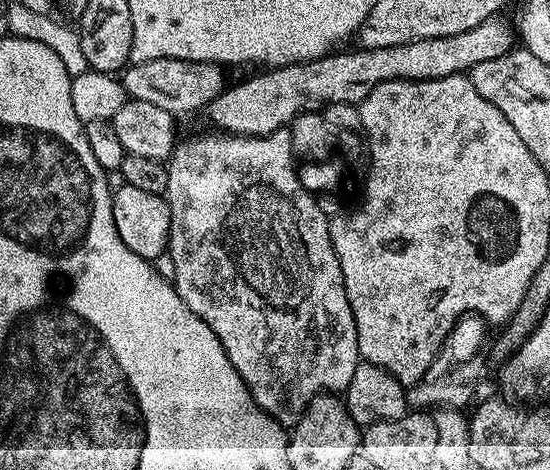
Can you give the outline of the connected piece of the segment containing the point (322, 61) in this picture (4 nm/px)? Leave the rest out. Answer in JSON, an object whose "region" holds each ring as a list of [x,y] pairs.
{"region":[[[497,17],[488,19],[484,23],[480,23],[474,28],[470,28],[466,32],[460,32],[458,35],[444,36],[443,38],[434,38],[434,39],[416,39],[415,42],[402,43],[399,46],[390,46],[390,47],[376,47],[374,50],[363,50],[359,48],[352,48],[352,50],[343,49],[341,52],[331,52],[326,54],[322,58],[314,58],[311,62],[293,62],[287,66],[276,66],[273,68],[263,69],[261,72],[254,72],[251,78],[246,78],[243,82],[238,82],[235,86],[232,84],[227,85],[222,93],[215,96],[213,100],[208,105],[208,112],[210,112],[210,122],[211,127],[217,128],[219,131],[228,133],[228,134],[246,134],[250,138],[259,138],[265,134],[271,134],[276,130],[281,130],[283,128],[289,127],[291,122],[298,114],[304,114],[309,111],[321,111],[323,107],[331,102],[352,102],[359,103],[362,102],[368,96],[368,92],[372,92],[372,88],[376,84],[381,82],[386,82],[388,79],[392,78],[417,78],[419,80],[424,78],[443,78],[448,74],[461,74],[463,72],[468,72],[471,67],[476,64],[483,62],[484,60],[496,60],[496,56],[504,56],[512,49],[512,42],[510,42],[510,34],[512,38],[512,30],[505,26],[504,23],[500,21]]]}

